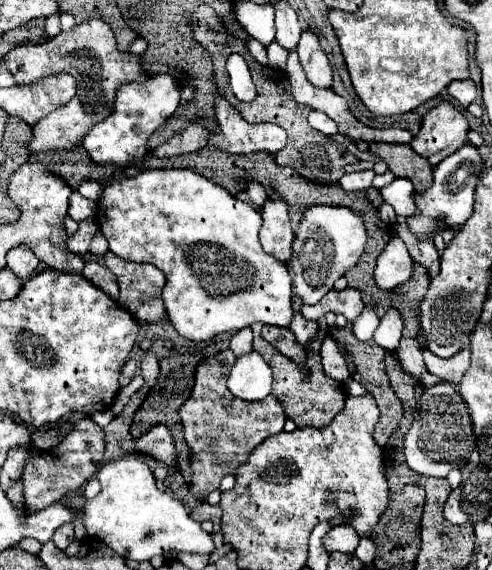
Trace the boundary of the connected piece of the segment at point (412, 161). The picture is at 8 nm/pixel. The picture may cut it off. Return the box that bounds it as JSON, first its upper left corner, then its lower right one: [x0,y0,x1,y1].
[353,141,433,191]

